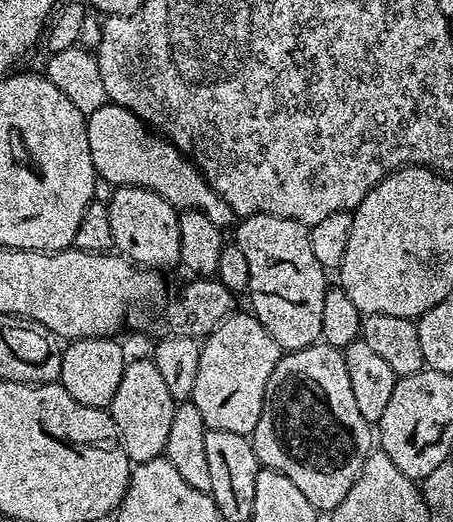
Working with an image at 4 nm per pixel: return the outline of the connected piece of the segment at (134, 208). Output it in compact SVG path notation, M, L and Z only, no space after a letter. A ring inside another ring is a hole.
M117 186L106 198L110 216L110 236L115 253L141 268L157 272L168 272L180 260L178 248L178 224L180 214L158 192L140 190L136 186Z

